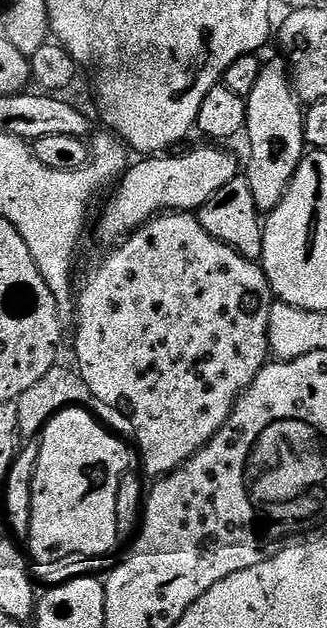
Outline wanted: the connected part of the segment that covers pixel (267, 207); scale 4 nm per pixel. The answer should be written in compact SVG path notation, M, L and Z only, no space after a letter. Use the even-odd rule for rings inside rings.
M267 63L253 85L253 93L246 95L247 125L245 136L251 142L251 156L245 159L245 177L253 189L253 201L260 213L270 213L283 200L292 177L305 154L303 137L304 104L295 93L286 66Z

